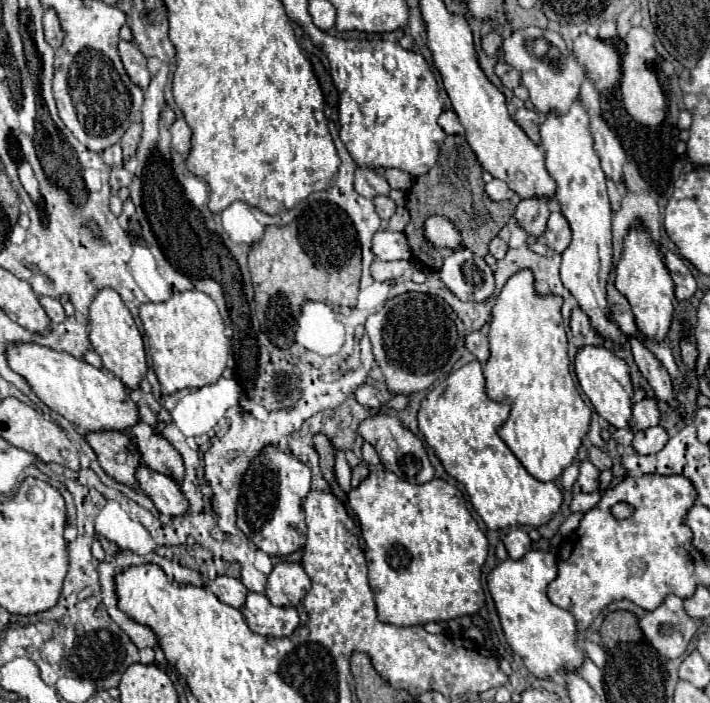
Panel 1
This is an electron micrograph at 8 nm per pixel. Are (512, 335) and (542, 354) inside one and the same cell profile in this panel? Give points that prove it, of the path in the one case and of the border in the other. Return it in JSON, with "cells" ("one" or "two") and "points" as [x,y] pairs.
{"cells":"one","points":[[529,340]]}

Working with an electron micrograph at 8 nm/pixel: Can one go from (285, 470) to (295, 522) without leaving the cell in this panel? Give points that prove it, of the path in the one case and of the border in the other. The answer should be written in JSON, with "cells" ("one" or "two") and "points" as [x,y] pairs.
{"cells":"one","points":[[283,479]]}

